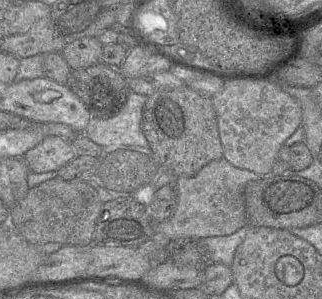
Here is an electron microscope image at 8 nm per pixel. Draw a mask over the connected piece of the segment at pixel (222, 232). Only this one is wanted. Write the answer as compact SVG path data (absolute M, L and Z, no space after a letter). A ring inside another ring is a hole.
M220 158L205 165L196 175L177 176L178 203L173 215L162 223L153 221L153 233L161 233L168 240L177 238L205 239L228 236L248 225L244 192L246 185L257 180L258 174L237 168Z

